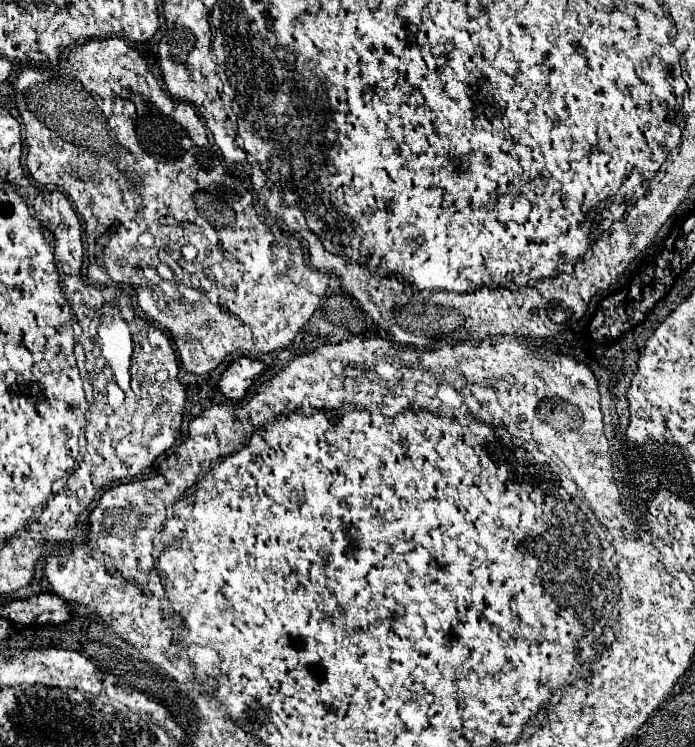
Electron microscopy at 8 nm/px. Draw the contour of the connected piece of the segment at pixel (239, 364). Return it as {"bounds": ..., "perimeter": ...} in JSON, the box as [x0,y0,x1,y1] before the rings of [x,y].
{"bounds":[215,358,267,402],"perimeter":[[[239,358],[233,360],[227,370],[223,372],[223,376],[217,380],[215,388],[219,394],[223,394],[227,400],[237,402],[245,396],[245,390],[253,384],[253,380],[257,376],[261,376],[267,370],[267,366],[259,360],[251,360],[251,358]]]}

